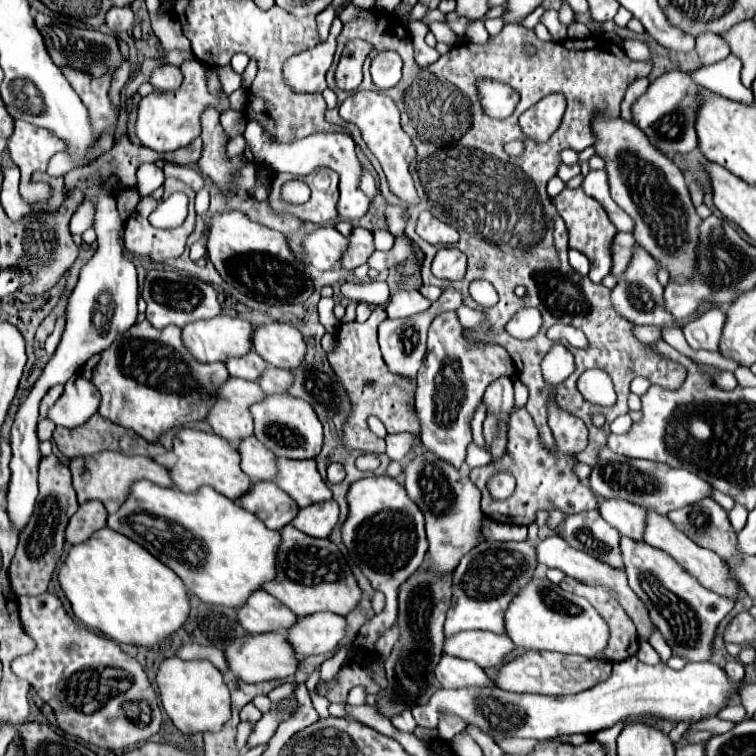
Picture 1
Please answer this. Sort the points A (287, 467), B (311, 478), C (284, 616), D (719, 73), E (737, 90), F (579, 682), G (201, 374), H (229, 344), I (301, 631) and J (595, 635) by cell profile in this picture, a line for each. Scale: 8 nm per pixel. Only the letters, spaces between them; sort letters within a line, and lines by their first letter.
A B
C
D E
F
G
H
I
J

